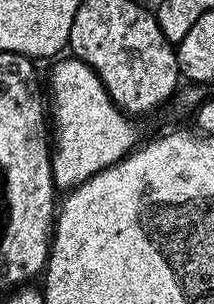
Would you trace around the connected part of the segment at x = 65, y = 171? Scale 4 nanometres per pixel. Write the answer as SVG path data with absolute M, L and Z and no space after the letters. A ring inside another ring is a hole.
M65 56L57 61L61 60L54 64L49 74L47 94L51 99L51 122L57 125L55 145L51 150L53 184L68 192L99 171L120 162L138 145L139 139L137 126L133 123L136 121L109 99L107 88L97 73L78 58Z

